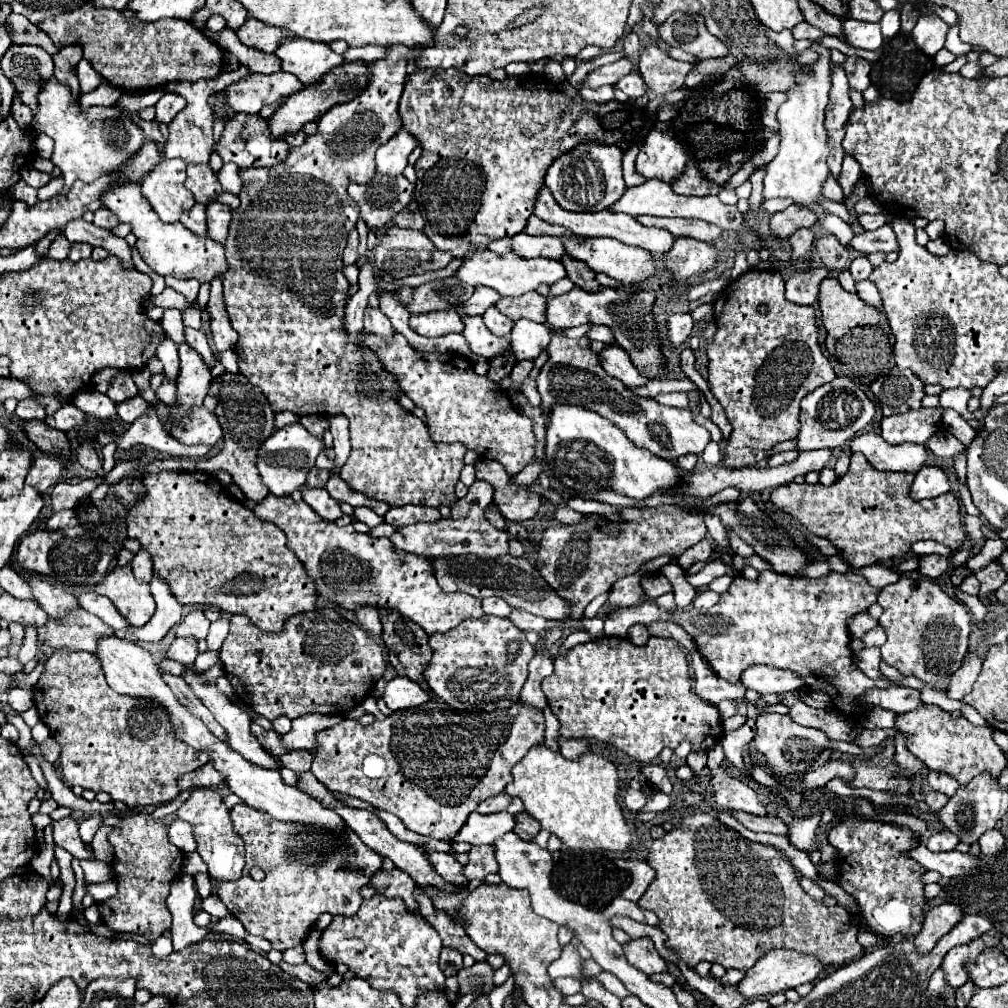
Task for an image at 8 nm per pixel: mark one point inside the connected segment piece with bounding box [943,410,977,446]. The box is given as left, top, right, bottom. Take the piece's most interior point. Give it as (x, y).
(953, 422)

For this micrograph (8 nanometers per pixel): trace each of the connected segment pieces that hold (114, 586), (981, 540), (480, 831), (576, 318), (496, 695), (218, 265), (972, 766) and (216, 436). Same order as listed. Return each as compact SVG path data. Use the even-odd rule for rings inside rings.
M129 564L115 566L105 574L105 578L95 586L95 592L107 596L131 626L143 626L155 612L155 600L149 592L149 584L139 582Z
M965 514L963 516L963 522L965 522L965 530L967 530L967 536L973 540L973 544L975 544L975 550L977 548L981 548L983 544L985 544L985 536L983 536L983 532L981 532L981 518L979 516L969 516L969 514Z
M473 812L461 828L461 832L451 842L469 842L473 846L479 844L493 844L495 838L511 832L515 828L515 816L509 812L497 812L497 814L477 814Z
M573 288L571 292L547 300L547 324L557 328L571 328L581 324L603 324L613 330L615 342L629 354L631 362L647 380L667 376L665 356L661 354L661 336L657 332L657 322L653 316L653 304L657 294L639 288L601 288L599 292L585 292L583 288Z
M489 614L469 618L449 632L431 634L429 646L433 656L423 670L425 682L437 698L463 712L485 712L487 706L501 710L515 704L527 680L527 664L535 656L523 630L513 626L509 618Z
M119 184L113 186L103 196L103 206L107 206L121 222L129 222L133 226L133 234L137 236L135 248L139 250L141 258L161 276L175 276L175 278L197 278L201 284L211 282L213 278L223 278L223 274L229 270L229 264L223 254L223 246L207 236L197 236L189 232L183 224L173 222L165 224L159 220L159 216L149 208L147 200L141 196L139 184Z
M921 704L917 710L899 714L895 718L897 732L905 734L905 744L913 756L917 756L929 770L939 770L951 774L961 786L965 786L975 776L983 774L985 770L999 778L1001 770L1005 768L1005 754L993 742L991 728L979 728L967 722L967 718L951 718L949 712L941 710L939 706Z
M179 344L179 358L181 358L181 368L177 376L177 402L169 408L169 418L171 422L165 422L163 428L181 444L193 446L193 444L209 444L215 446L221 440L221 424L217 422L217 416L203 408L203 398L209 392L211 384L211 372L205 368L201 356L189 348L189 344Z

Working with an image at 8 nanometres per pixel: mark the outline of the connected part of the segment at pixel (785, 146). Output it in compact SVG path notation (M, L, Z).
M813 44L813 52L817 52L817 60L809 64L811 74L805 72L795 72L795 86L787 90L787 100L779 106L777 110L777 122L779 122L779 152L777 156L767 164L767 176L763 196L765 198L793 198L795 204L803 204L811 210L817 212L821 230L825 234L837 236L841 244L849 244L851 238L855 236L851 226L845 224L841 218L829 214L823 210L821 204L815 202L817 196L821 196L821 184L825 182L825 176L829 174L829 166L825 162L829 148L827 148L827 132L823 126L823 116L825 116L825 106L829 102L829 90L831 90L831 50Z

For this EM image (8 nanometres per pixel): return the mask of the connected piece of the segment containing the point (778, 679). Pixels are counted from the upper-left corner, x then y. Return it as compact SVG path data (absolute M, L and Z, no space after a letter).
M751 666L743 672L741 682L759 694L785 694L803 688L803 680L797 672L791 670L781 670L773 666Z

